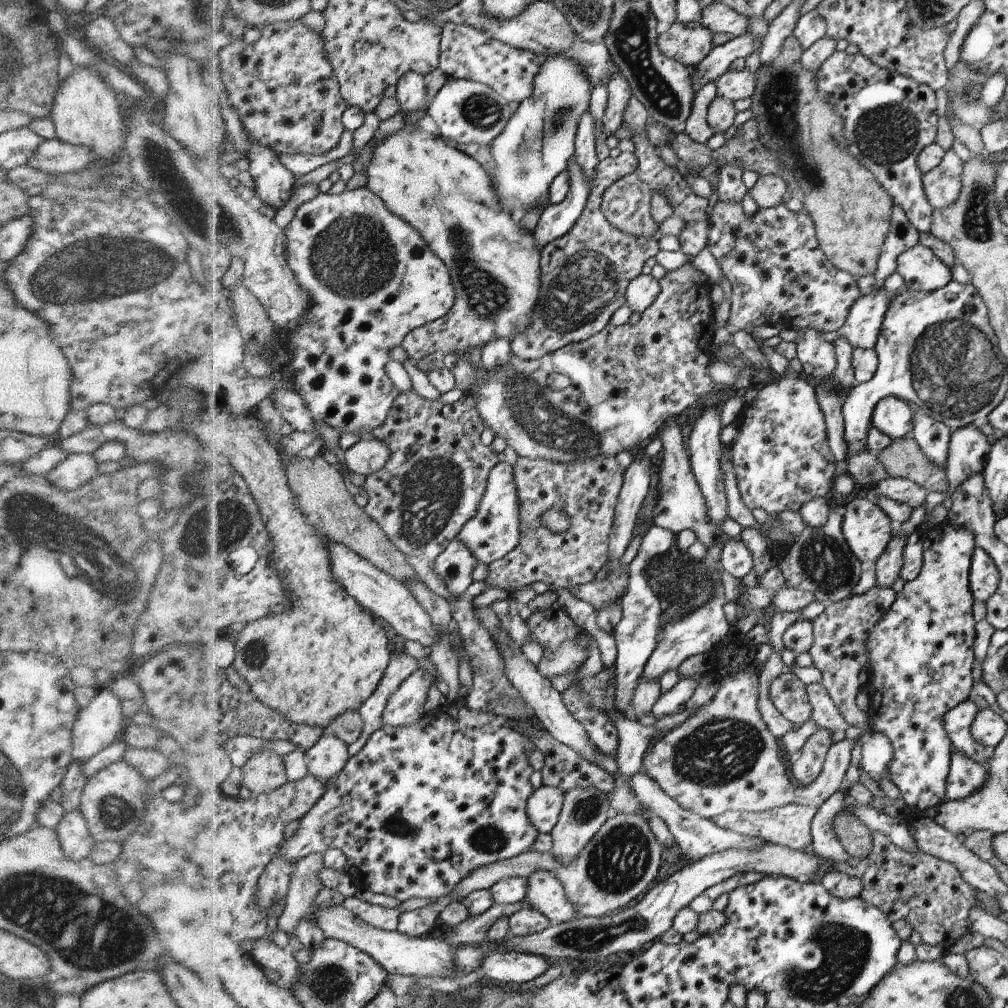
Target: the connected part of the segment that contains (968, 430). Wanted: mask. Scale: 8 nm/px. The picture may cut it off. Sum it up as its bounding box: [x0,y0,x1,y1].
[923,423,991,526]

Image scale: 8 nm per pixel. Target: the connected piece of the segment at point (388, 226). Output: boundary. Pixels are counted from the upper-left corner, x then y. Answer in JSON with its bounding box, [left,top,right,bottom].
[285,186,456,438]

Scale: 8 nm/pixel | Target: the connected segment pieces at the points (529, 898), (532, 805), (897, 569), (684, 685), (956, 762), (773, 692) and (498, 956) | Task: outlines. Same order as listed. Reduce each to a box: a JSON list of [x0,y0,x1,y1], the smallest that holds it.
[[524,870,576,924],[527,785,565,834],[876,537,906,588],[652,678,698,717],[946,748,988,800],[769,671,812,724],[479,952,551,985]]

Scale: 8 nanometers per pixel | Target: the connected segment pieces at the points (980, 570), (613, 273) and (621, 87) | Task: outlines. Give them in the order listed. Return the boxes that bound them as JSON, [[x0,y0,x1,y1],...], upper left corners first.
[[970,546,999,602],[510,152,658,360],[602,71,633,136]]

